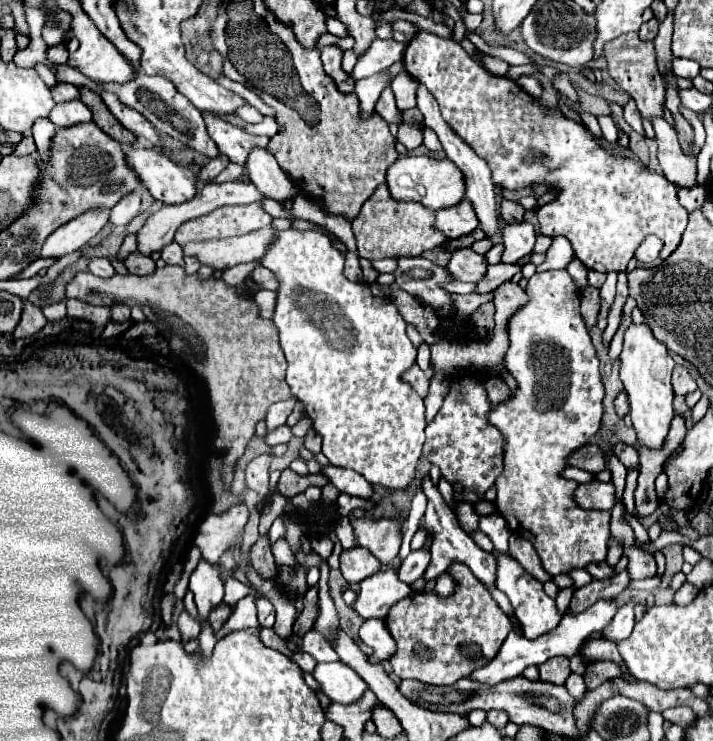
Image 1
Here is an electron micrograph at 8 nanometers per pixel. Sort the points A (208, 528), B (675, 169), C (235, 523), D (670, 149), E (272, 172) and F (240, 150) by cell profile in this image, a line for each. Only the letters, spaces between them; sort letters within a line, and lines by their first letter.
A C
B D
E
F

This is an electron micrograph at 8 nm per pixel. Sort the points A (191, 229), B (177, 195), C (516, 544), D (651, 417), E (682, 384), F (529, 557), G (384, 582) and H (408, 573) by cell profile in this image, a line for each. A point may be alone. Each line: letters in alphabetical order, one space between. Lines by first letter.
A
B
C F
D
E
G
H

